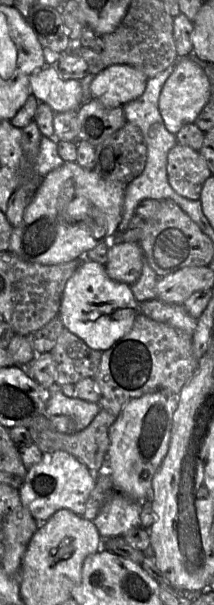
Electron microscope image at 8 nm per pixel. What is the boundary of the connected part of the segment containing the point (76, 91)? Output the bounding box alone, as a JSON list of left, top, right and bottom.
[30,63,83,113]

